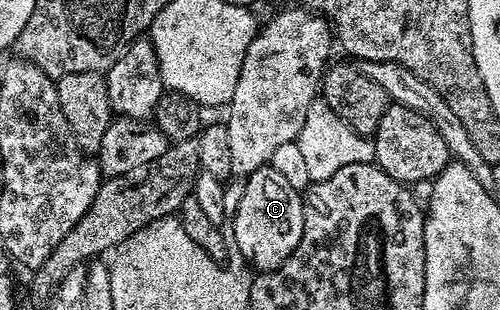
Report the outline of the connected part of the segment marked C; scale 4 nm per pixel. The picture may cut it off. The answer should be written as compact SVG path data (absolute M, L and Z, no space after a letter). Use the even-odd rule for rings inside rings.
M265 167L247 174L244 185L244 194L240 197L240 202L236 205L236 214L231 214L230 225L232 221L231 240L234 242L234 249L241 253L250 264L253 270L267 271L269 269L277 269L279 265L290 256L298 247L298 243L302 239L302 231L304 230L304 199L301 190L290 187L290 183L286 183L283 175L278 175L278 171L274 171L271 167Z

